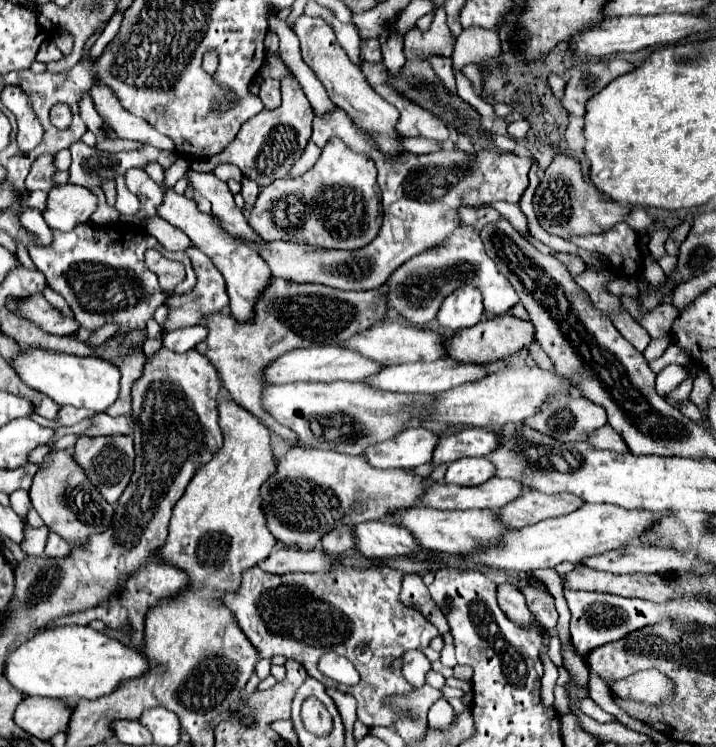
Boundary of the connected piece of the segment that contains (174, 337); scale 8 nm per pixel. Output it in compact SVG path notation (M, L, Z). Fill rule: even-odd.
M195 324L195 326L173 330L173 332L165 334L163 342L165 342L165 348L169 348L173 352L187 352L187 350L195 348L199 342L203 342L205 334L207 334L205 326Z

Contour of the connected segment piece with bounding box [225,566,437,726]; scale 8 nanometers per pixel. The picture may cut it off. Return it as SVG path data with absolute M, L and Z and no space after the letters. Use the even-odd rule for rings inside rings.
M259 566L249 568L243 574L243 588L237 594L225 596L225 606L233 610L241 630L257 646L261 658L273 658L277 654L293 658L305 666L309 676L321 684L339 688L345 694L355 696L359 702L357 716L365 724L395 724L405 712L387 704L387 696L409 694L415 690L401 674L401 656L407 650L423 650L437 636L437 628L421 618L417 610L401 606L397 594L401 592L401 570L393 568L357 568L339 566L325 574L269 574ZM357 646L369 646L371 660L367 664L355 660ZM325 652L335 652L351 660L361 676L359 684L343 686L329 676L321 674L317 664Z

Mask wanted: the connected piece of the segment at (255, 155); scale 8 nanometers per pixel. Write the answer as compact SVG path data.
M291 76L281 80L281 94L283 104L275 110L261 110L257 116L247 120L235 140L221 152L217 158L203 158L191 162L191 170L195 172L213 172L217 164L235 164L241 168L245 176L251 176L259 186L267 186L269 182L283 178L291 166L301 158L309 138L311 138L311 124L313 124L313 108L307 96L301 90L301 84Z

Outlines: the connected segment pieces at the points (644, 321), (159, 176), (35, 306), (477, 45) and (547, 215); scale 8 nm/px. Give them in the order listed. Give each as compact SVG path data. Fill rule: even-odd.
M621 298L621 304L633 314L633 318L651 334L651 338L667 338L669 336L669 328L673 324L673 320L679 316L679 310L671 306L671 302L661 304L659 308L651 310L651 312L641 312L637 298Z
M149 162L149 164L145 164L145 168L143 168L147 174L149 174L149 178L151 180L155 180L159 186L163 186L163 168L161 168L161 164L157 164L157 162Z
M37 294L37 298L27 298L27 302L17 302L17 310L25 314L29 320L39 322L43 330L49 330L53 334L73 334L79 330L79 322L71 316L63 316L55 306L51 306L43 294Z
M477 26L465 28L454 46L453 71L459 71L465 64L491 62L497 56L499 56L499 38L493 30Z
M557 152L553 162L549 164L549 168L545 170L545 174L535 190L533 206L535 206L535 216L537 216L539 224L547 232L551 232L555 236L563 236L563 238L593 234L593 232L601 234L601 232L613 228L617 222L621 222L631 212L629 206L621 206L617 202L603 200L601 192L593 184L587 184L583 180L579 162L565 152Z

